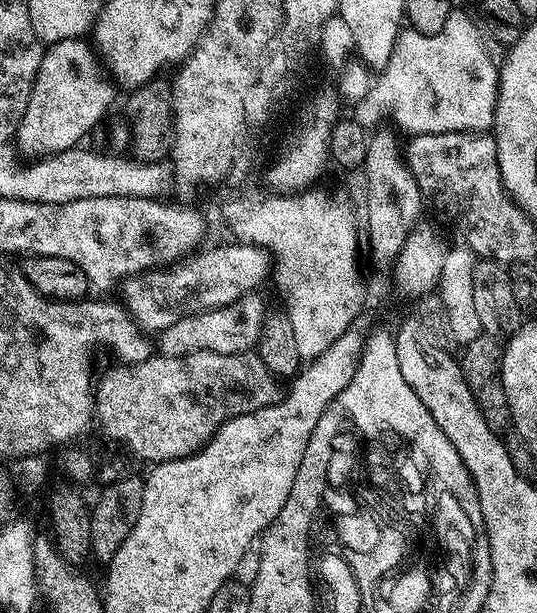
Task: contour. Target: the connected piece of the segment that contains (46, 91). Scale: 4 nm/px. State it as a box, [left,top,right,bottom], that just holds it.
[17,37,114,159]

